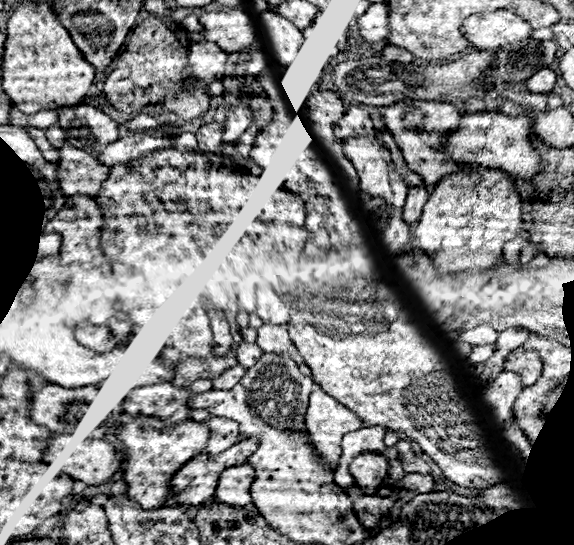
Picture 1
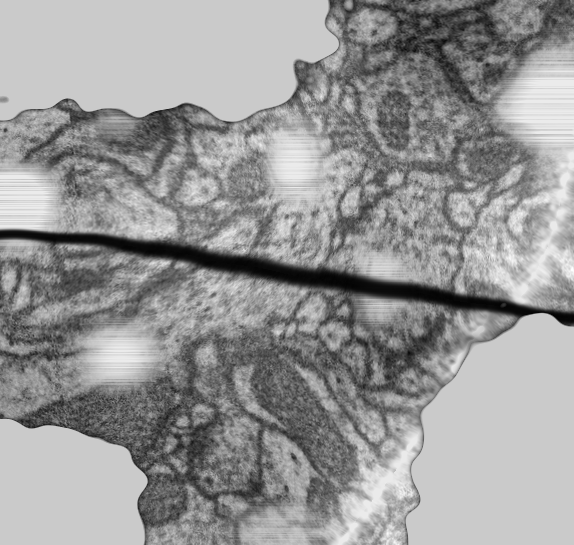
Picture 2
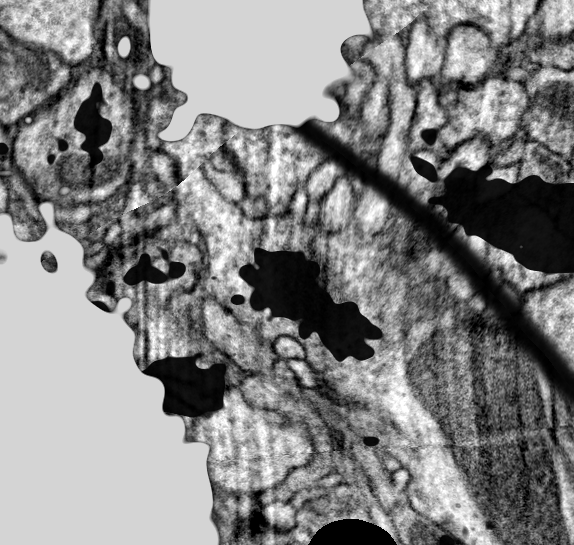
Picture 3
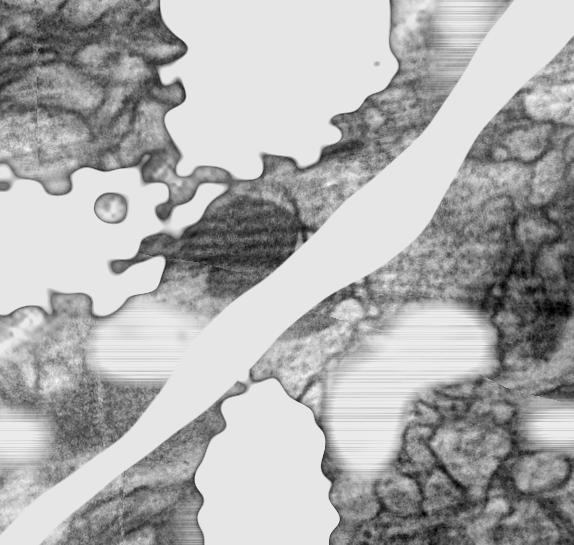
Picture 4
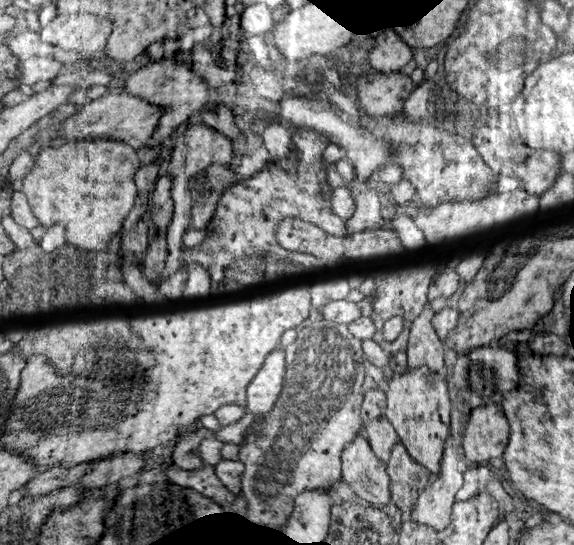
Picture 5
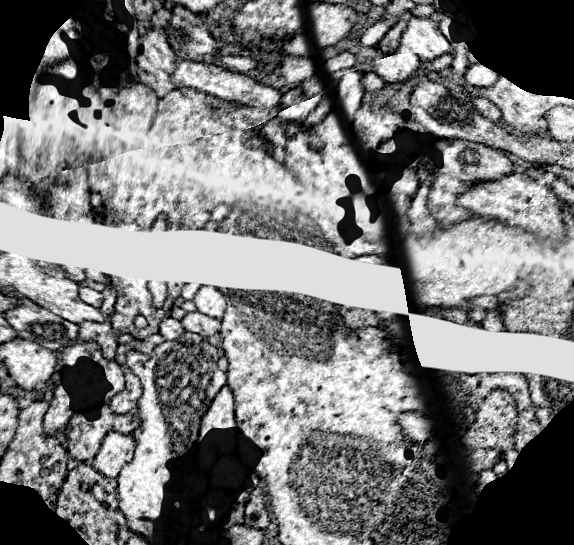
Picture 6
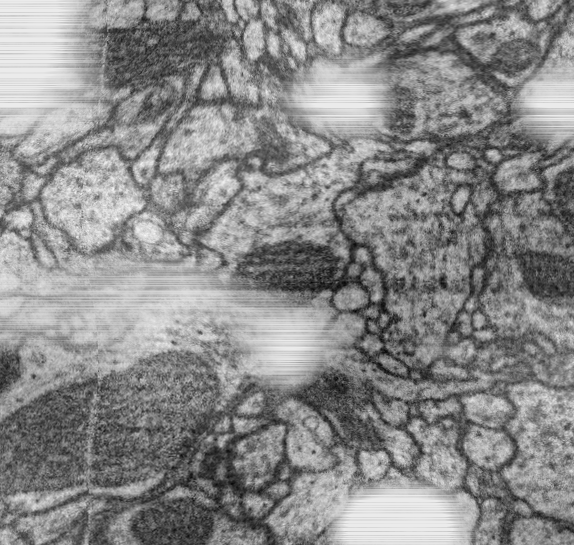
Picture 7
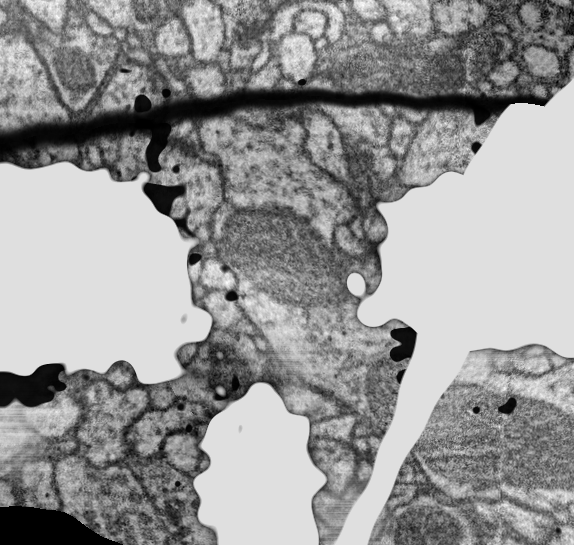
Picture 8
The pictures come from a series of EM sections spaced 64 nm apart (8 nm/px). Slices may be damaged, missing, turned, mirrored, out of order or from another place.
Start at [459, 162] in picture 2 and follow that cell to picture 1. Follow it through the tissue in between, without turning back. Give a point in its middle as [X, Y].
[83, 128]

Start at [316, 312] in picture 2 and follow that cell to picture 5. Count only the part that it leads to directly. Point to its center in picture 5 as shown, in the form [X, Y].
[340, 311]

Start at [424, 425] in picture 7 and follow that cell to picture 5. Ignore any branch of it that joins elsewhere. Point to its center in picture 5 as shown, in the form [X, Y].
[420, 408]

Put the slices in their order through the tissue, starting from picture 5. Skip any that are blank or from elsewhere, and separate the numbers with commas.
5, 4, 6, 1, 8, 7, 3, 2

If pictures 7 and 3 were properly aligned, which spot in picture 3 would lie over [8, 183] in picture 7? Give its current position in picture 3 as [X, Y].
[233, 535]

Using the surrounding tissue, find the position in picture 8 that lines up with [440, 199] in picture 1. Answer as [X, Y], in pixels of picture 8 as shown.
[425, 137]

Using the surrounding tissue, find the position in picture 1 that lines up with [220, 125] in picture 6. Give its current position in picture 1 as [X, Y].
[162, 190]

